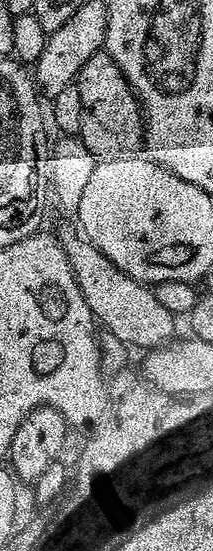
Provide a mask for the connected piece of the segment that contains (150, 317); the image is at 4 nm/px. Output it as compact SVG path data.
M74 225L65 227L57 238L67 256L68 267L74 271L75 281L81 287L83 300L89 304L92 317L98 323L100 321L110 335L127 347L141 348L144 352L154 351L176 337L176 317L157 300L154 289L125 275L91 245Z

